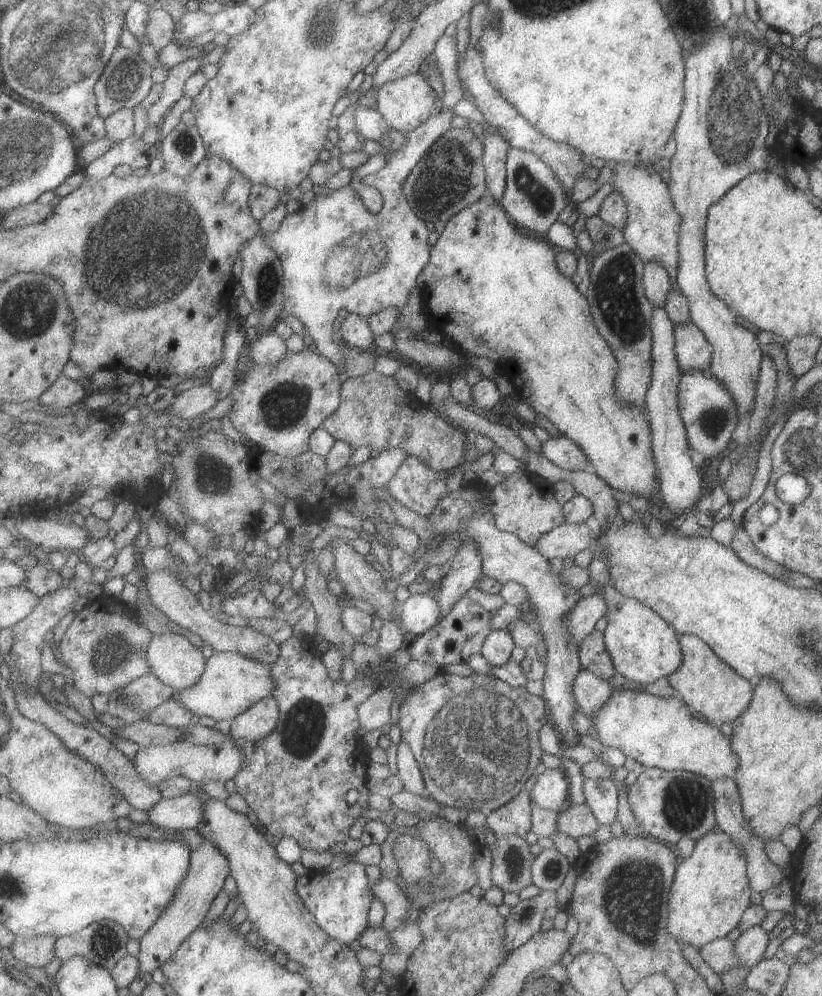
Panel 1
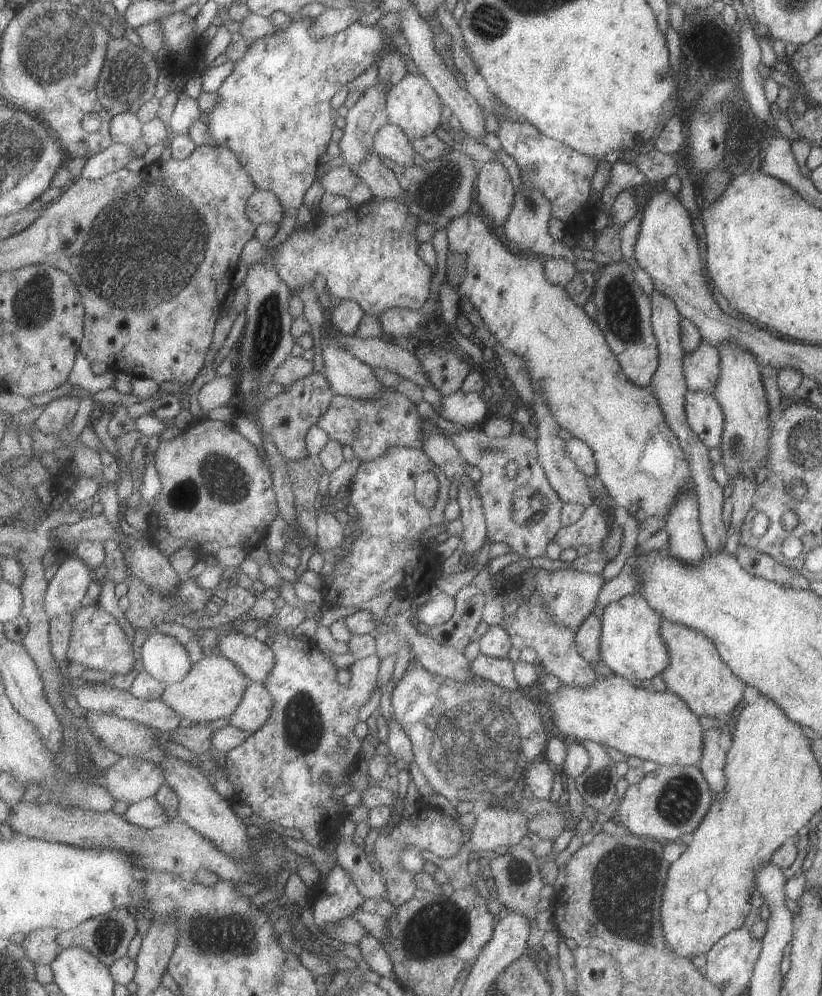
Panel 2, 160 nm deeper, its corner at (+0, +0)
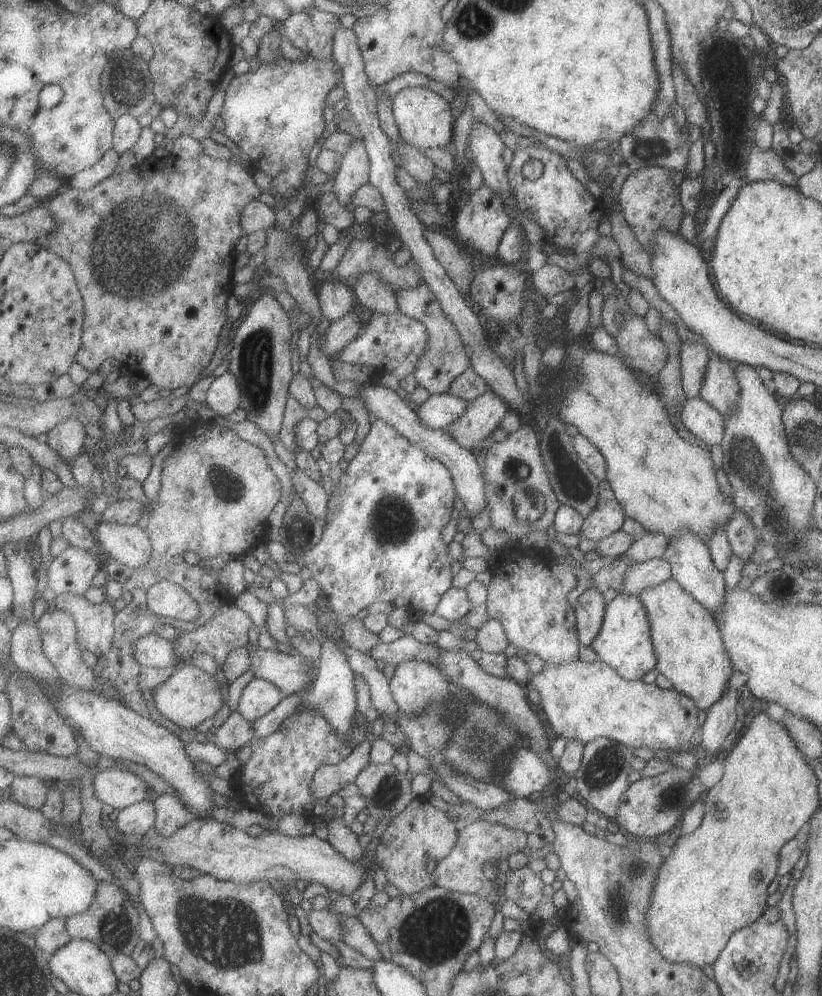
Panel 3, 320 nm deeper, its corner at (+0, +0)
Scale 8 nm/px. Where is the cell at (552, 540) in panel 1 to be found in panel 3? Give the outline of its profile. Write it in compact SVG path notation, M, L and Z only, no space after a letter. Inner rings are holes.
M607 479L598 481L598 501L593 512L585 516L580 532L581 538L598 541L618 531L626 515L616 501Z

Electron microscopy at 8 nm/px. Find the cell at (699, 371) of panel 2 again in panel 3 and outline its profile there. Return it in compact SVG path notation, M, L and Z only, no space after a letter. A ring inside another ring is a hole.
M723 358L708 359L700 397L727 419L739 400L739 385L733 368Z

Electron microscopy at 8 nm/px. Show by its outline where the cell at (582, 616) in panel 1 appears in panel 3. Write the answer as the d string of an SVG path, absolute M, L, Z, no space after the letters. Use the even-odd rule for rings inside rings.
M663 557L633 563L623 577L624 588L617 592L637 595L640 590L655 586L671 576L670 564Z

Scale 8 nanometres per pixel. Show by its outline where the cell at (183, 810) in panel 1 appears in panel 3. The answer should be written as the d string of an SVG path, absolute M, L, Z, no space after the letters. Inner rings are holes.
M151 800L128 806L119 812L116 819L117 828L131 837L144 836L148 830L156 826L156 822L156 804Z

